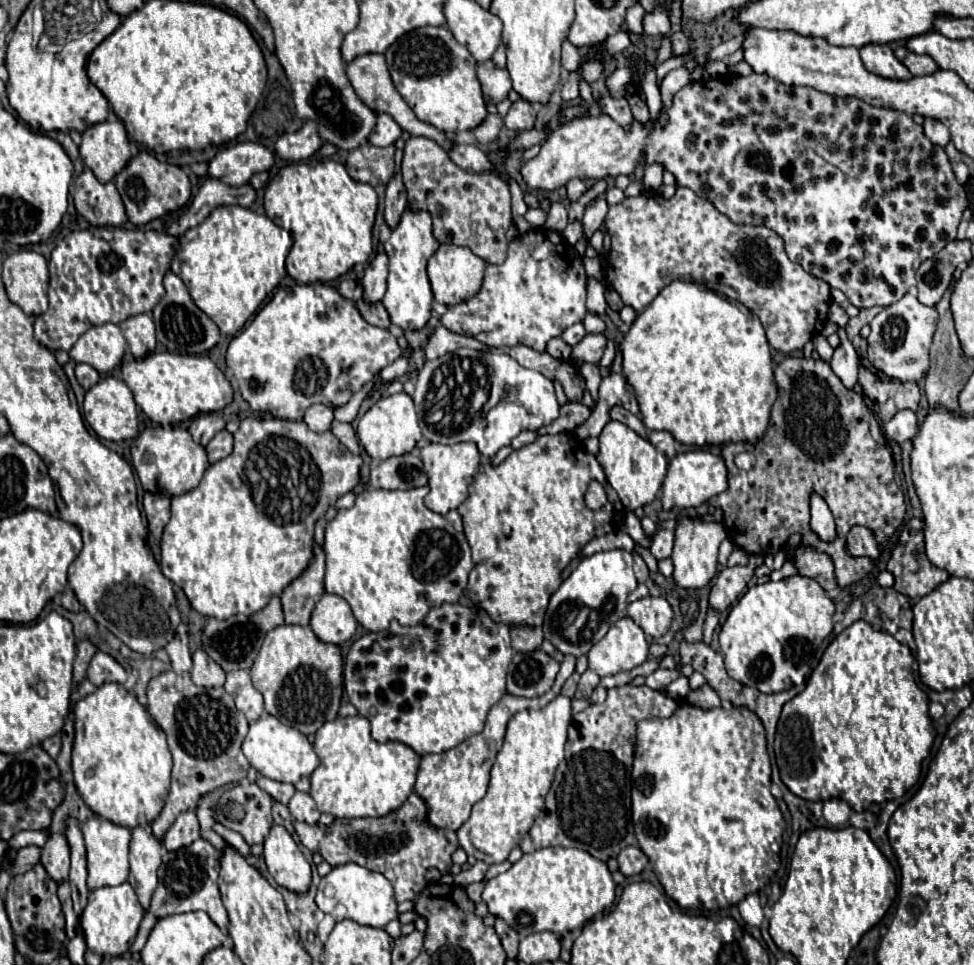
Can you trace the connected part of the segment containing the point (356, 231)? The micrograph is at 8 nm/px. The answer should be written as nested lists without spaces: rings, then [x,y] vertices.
[[[324,159],[324,161],[316,161],[314,165],[310,163],[292,163],[292,165],[286,165],[278,171],[278,175],[270,181],[270,185],[266,187],[266,193],[264,193],[264,209],[266,209],[266,215],[276,221],[276,225],[280,225],[282,229],[290,229],[290,217],[292,217],[292,239],[294,239],[294,245],[286,257],[286,269],[288,269],[288,275],[300,283],[316,283],[316,281],[334,281],[338,279],[340,275],[344,275],[346,271],[350,271],[354,265],[358,263],[366,263],[370,253],[372,253],[372,225],[374,225],[374,217],[376,217],[376,205],[378,205],[378,197],[376,197],[376,191],[368,185],[368,183],[360,183],[360,181],[354,181],[346,167],[332,161],[332,159]]]

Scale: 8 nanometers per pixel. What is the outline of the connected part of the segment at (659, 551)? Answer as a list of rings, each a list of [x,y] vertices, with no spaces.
[[[662,529],[656,531],[656,535],[652,537],[652,547],[650,553],[660,561],[660,559],[668,559],[672,555],[672,545],[674,545],[674,531]]]

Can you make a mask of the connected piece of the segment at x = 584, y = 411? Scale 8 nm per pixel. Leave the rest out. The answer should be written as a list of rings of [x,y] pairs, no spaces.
[[[568,403],[564,407],[560,407],[560,417],[556,421],[552,421],[550,425],[538,429],[538,435],[556,435],[556,433],[572,433],[576,431],[584,421],[588,421],[590,417],[590,409],[584,407],[582,403]]]

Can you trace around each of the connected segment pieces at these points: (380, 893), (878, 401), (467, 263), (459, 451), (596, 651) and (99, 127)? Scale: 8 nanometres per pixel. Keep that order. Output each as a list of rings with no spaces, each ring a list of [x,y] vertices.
[[[356,863],[334,867],[326,877],[322,877],[316,893],[316,905],[322,913],[332,915],[334,921],[352,919],[368,927],[384,927],[388,921],[398,917],[390,881],[384,875],[368,871]]]
[[[860,363],[858,385],[862,393],[870,399],[872,409],[882,423],[886,423],[894,413],[902,409],[912,409],[912,411],[918,409],[920,395],[916,383],[892,381],[890,377],[876,373],[876,369]]]
[[[440,245],[438,251],[428,259],[428,279],[432,285],[434,299],[444,305],[454,305],[474,297],[482,287],[484,269],[486,269],[486,261],[474,255],[468,247]]]
[[[428,443],[420,451],[420,457],[424,461],[424,471],[428,473],[428,487],[430,487],[430,493],[424,499],[426,507],[440,515],[458,509],[464,503],[468,495],[468,485],[472,483],[480,465],[480,451],[476,449],[476,443],[456,443],[456,445]]]
[[[622,617],[610,625],[604,639],[600,639],[588,653],[588,667],[600,677],[630,671],[648,659],[648,641],[644,631],[630,619]]]
[[[102,121],[82,133],[82,161],[94,171],[100,183],[108,183],[130,161],[130,145],[122,121]]]

